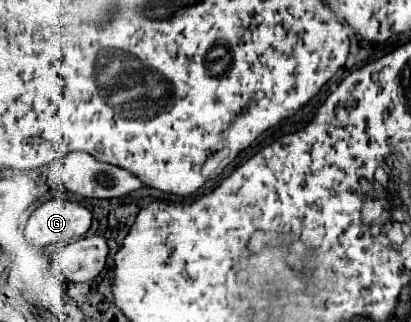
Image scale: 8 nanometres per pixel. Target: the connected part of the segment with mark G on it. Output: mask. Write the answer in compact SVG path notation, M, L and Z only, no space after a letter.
M52 198L38 206L26 224L26 240L34 246L68 244L82 238L92 222L92 212L78 202Z

